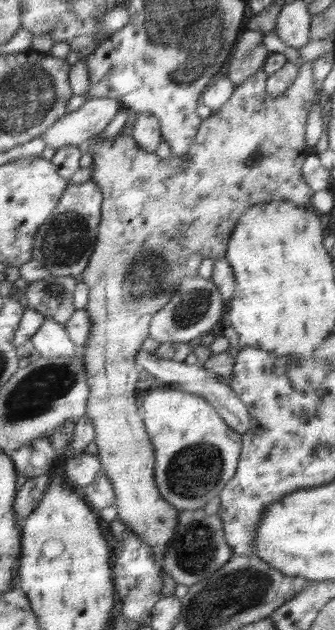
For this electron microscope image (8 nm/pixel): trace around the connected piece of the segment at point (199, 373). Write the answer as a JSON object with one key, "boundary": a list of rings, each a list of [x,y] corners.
{"boundary":[[[143,349],[136,352],[135,362],[139,369],[147,370],[162,384],[179,384],[188,393],[193,393],[207,399],[212,407],[221,415],[221,418],[235,432],[243,434],[250,427],[250,414],[243,401],[231,390],[231,387],[215,377],[213,372],[207,370],[203,365],[195,363],[188,365],[185,361],[174,361],[156,357],[154,354]]]}

